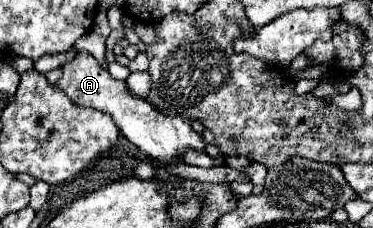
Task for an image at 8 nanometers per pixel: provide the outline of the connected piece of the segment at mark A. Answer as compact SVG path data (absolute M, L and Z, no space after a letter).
M78 52L74 60L62 66L64 76L58 80L58 88L80 108L94 108L106 114L112 114L116 126L120 132L136 144L146 156L154 156L158 162L164 164L180 164L182 162L182 150L204 150L206 142L200 134L196 134L186 120L180 116L166 116L152 108L146 100L132 96L126 90L126 84L122 80L114 80L108 70L104 70L88 52Z

